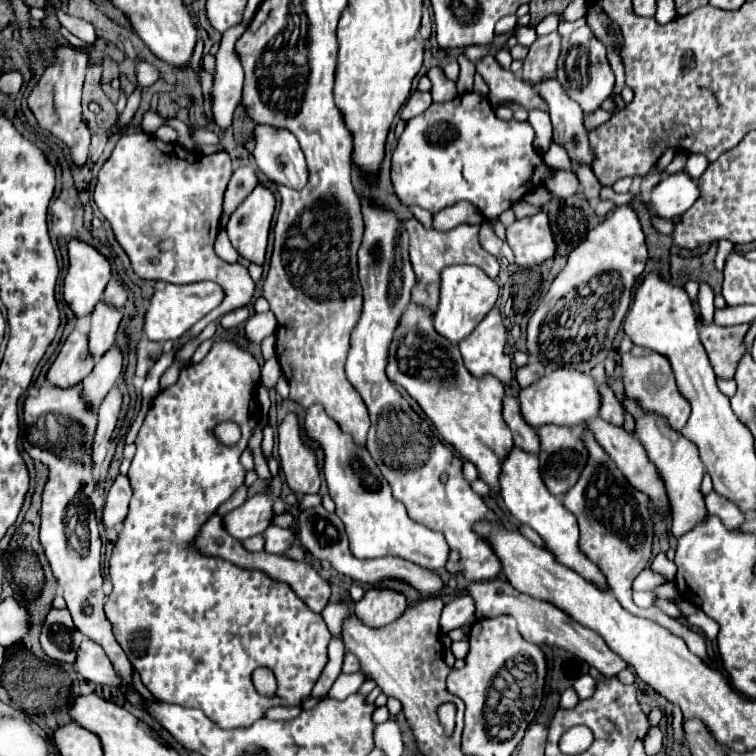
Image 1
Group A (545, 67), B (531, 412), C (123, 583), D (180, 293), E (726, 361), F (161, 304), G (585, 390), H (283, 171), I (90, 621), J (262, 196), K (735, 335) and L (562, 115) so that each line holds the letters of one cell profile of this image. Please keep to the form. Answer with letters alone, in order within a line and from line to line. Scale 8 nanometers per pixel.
A
B G
C
D F
E K
H
I
J
L

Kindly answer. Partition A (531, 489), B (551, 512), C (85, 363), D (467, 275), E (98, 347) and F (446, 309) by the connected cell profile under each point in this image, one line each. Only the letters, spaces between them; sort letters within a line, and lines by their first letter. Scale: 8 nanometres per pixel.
A B
C
D F
E

